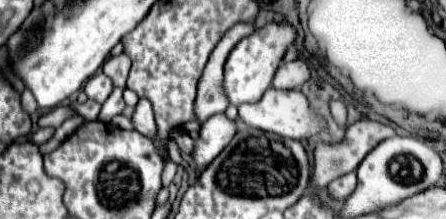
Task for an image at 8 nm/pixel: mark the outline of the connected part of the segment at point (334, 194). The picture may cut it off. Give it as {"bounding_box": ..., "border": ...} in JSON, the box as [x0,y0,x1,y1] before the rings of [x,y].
{"bounding_box":[329,172,357,200],"border":[[[351,172],[351,174],[345,174],[343,178],[337,178],[335,182],[331,182],[331,186],[329,186],[329,196],[333,198],[333,200],[345,200],[349,194],[353,194],[353,190],[355,190],[355,186],[357,186],[357,176],[355,176],[355,172]]]}

